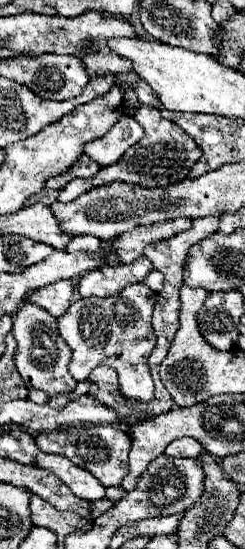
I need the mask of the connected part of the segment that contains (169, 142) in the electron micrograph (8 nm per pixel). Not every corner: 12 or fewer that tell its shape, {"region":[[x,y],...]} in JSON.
{"region":[[140,106],[144,138],[114,166],[74,178],[56,196],[72,202],[114,180],[144,188],[188,178],[198,144]]}

